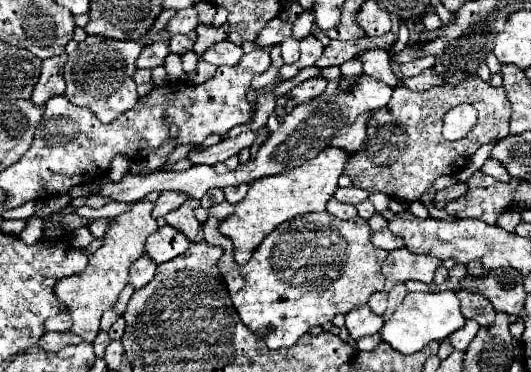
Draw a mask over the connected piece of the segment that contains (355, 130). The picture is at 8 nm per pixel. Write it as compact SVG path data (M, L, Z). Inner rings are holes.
M364 113L364 117L358 117L354 121L354 125L340 137L336 137L330 145L332 147L340 147L340 149L346 149L350 153L356 153L360 149L360 145L364 143L364 137L366 137L366 123L368 123L368 117L372 113Z

